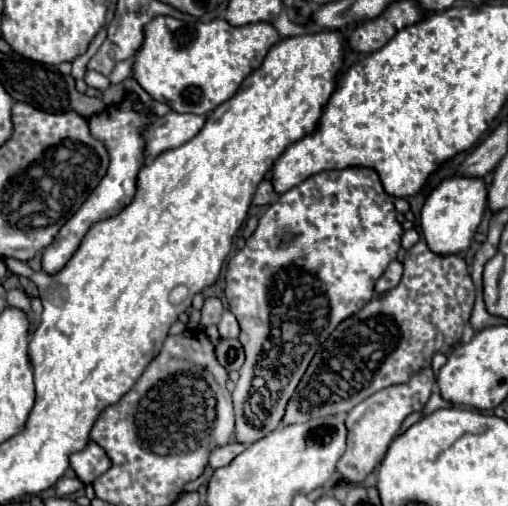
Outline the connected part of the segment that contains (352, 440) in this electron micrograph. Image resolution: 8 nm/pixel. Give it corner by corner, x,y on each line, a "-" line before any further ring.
423,369
411,375
407,383
401,385
391,385
385,387
383,391
377,391
375,395
367,397
363,403
355,405
347,417
347,429
349,429
349,441
347,441
347,451
337,463
337,471
343,475
345,481
361,483
365,477
375,469
375,465
383,459
389,443
393,441
395,433
401,429
401,423
405,421
407,415
417,413
425,407
431,395
431,387
435,383
435,373
433,369

